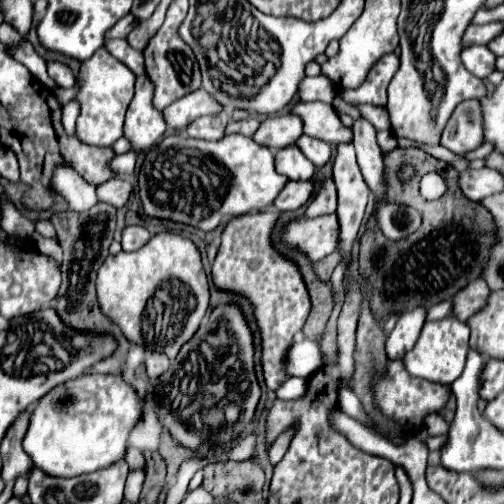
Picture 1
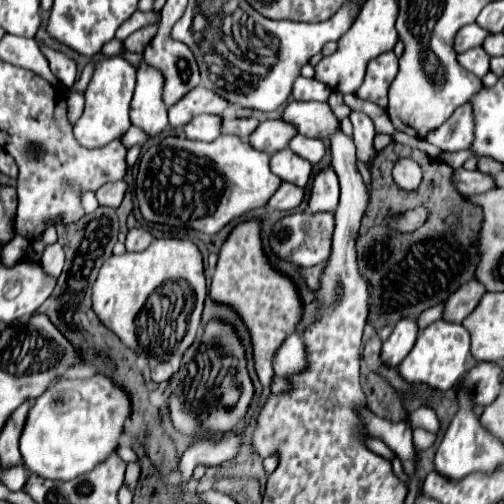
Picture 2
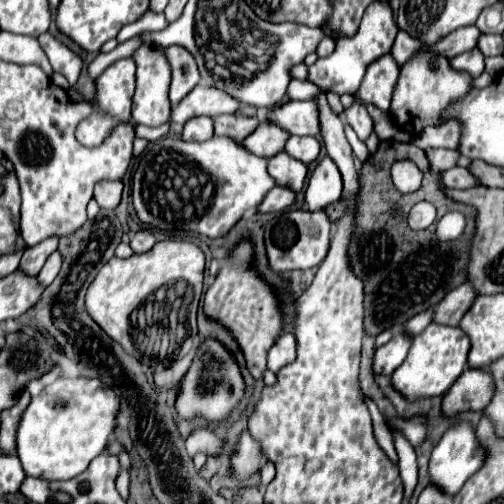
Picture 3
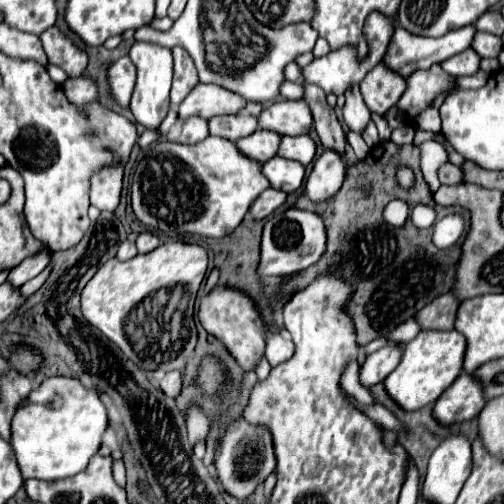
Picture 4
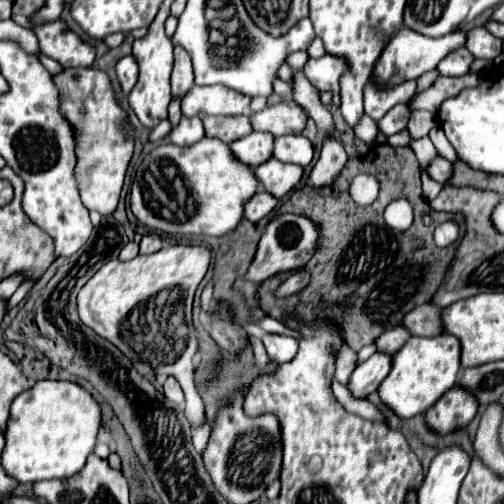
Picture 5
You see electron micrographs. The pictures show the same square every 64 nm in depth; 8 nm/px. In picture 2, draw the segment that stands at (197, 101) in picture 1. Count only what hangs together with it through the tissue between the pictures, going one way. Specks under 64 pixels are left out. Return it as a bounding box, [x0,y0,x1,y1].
[170,86,230,126]

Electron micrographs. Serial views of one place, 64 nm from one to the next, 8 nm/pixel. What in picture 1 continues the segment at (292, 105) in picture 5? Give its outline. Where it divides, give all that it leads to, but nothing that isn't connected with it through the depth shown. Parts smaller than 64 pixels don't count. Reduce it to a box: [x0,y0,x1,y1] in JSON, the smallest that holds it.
[290,102,352,144]

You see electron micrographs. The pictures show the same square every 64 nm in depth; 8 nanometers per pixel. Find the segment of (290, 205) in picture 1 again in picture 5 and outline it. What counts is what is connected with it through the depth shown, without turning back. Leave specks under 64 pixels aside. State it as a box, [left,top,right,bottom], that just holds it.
[244,190,278,222]

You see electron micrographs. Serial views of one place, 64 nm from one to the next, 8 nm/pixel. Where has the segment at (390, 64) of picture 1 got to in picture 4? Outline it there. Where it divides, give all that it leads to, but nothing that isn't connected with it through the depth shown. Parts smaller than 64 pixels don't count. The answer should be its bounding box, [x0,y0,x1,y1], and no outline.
[360,68,406,116]

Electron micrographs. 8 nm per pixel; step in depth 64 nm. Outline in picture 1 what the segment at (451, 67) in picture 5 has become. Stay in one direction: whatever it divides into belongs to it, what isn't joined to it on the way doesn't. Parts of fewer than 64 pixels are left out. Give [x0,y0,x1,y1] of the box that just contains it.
[460,46,496,80]

